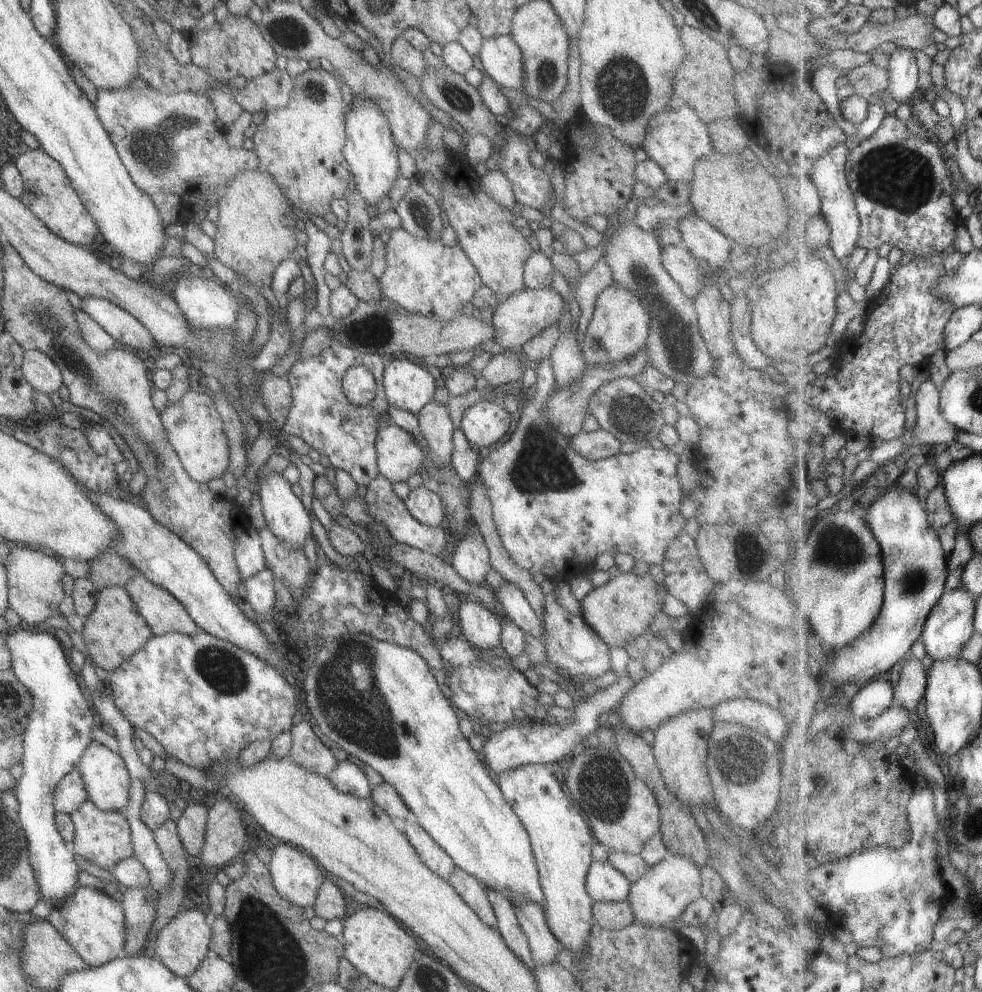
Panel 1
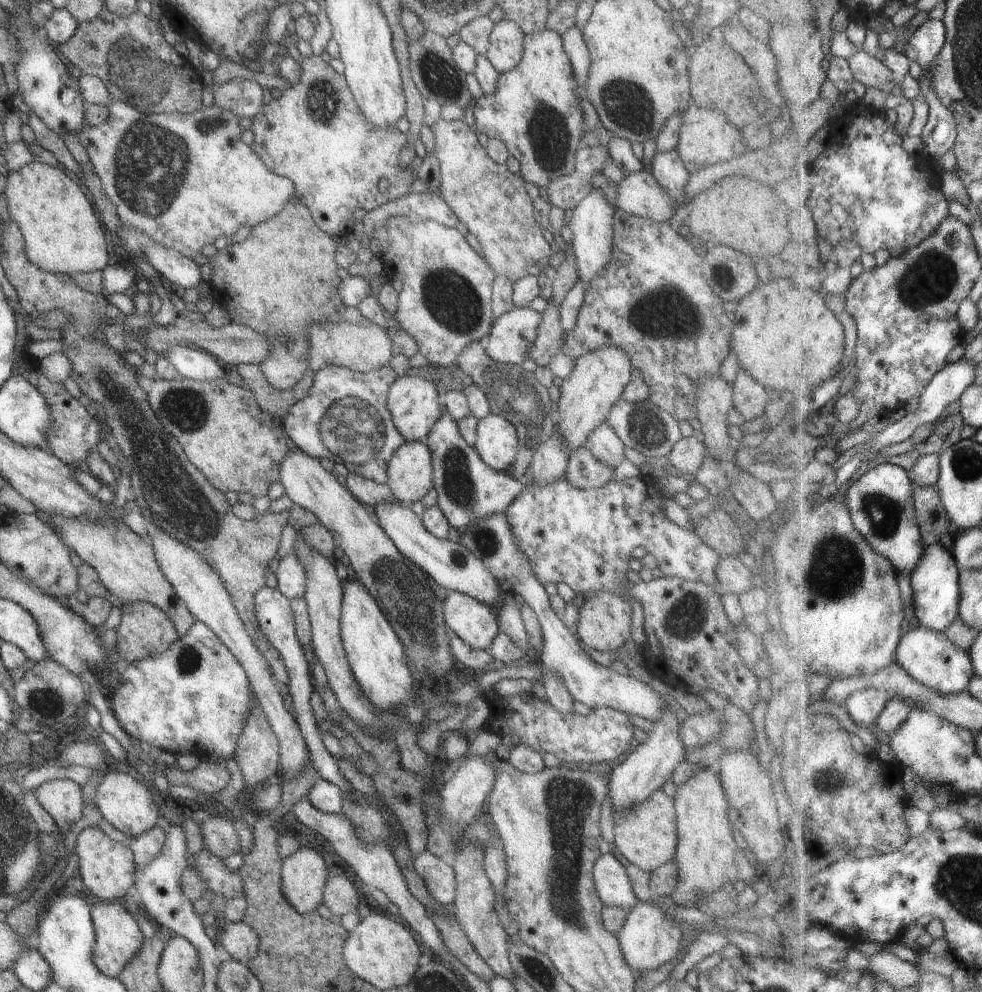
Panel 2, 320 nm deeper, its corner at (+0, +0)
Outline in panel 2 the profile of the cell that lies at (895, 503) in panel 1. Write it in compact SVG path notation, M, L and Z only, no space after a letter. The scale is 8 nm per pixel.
M881 462L864 474L858 474L843 496L857 530L877 552L892 560L898 571L909 576L916 569L926 548L921 542L922 532L914 503L914 487L907 469Z

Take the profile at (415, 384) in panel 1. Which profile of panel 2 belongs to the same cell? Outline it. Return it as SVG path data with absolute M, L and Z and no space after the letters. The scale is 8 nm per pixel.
M397 376L389 386L386 394L386 407L390 412L395 430L405 441L422 441L429 429L441 414L435 397L435 383L416 376Z

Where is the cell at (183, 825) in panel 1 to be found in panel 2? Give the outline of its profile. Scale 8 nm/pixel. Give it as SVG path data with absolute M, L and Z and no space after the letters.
M211 813L199 824L204 847L209 852L222 859L239 852L237 833L232 821Z

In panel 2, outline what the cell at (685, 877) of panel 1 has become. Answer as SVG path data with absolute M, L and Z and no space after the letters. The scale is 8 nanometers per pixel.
M654 898L649 901L636 901L628 909L627 916L617 931L616 937L623 962L636 974L644 974L649 970L655 970L657 966L668 963L678 954L679 930L677 921L667 917L662 910L654 904Z

